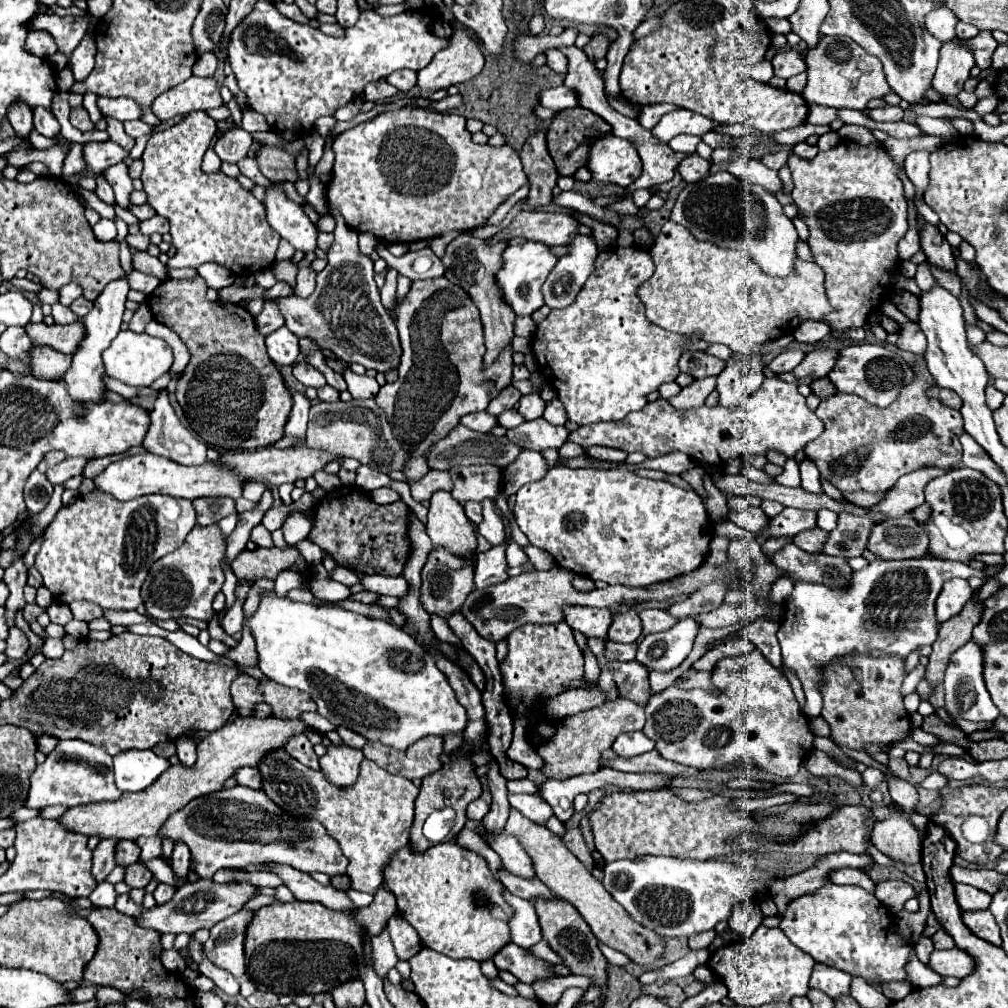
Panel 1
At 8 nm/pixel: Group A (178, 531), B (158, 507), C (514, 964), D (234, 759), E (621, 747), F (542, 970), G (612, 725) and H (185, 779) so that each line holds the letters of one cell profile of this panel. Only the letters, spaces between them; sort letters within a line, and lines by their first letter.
A B
C F
D H
E
G

